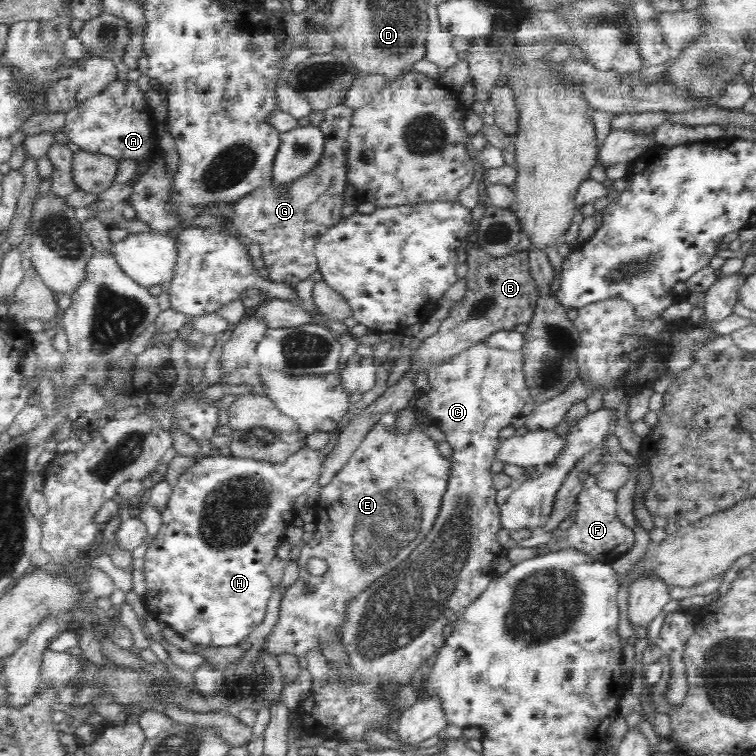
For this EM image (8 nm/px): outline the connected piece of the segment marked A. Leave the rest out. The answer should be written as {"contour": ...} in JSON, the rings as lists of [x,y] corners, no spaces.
{"contour":[[[122,76],[112,80],[104,91],[85,98],[74,110],[66,113],[65,131],[70,141],[94,154],[111,156],[116,162],[134,162],[136,172],[126,186],[135,186],[142,178],[142,164],[148,164],[159,153],[157,124],[152,104],[144,97],[136,82]]]}

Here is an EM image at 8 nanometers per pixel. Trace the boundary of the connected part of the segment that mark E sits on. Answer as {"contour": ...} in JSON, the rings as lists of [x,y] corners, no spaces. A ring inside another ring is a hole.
{"contour":[[[394,412],[383,415],[361,446],[348,458],[348,462],[327,486],[320,489],[318,500],[312,505],[316,526],[296,561],[300,575],[282,595],[279,620],[267,637],[268,647],[274,653],[286,652],[306,660],[322,652],[324,644],[334,646],[338,642],[342,643],[342,628],[348,620],[350,604],[372,584],[399,568],[432,530],[448,484],[450,464],[439,452],[437,443],[420,432],[421,424],[428,424],[429,421],[419,419],[419,424],[414,425],[407,434],[388,435],[388,428],[394,424],[395,416]],[[310,557],[319,557],[328,563],[328,570],[322,576],[313,576],[307,572],[307,560]],[[306,588],[310,588],[309,594],[304,593]]]}

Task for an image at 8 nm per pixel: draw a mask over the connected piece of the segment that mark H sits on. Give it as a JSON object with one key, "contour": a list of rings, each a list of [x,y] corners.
{"contour":[[[306,446],[300,448],[288,456],[284,462],[268,462],[266,460],[254,460],[248,458],[214,456],[205,457],[190,466],[179,478],[176,486],[173,487],[173,494],[170,498],[168,509],[161,516],[160,528],[153,542],[146,548],[144,554],[144,576],[146,577],[146,596],[142,598],[148,613],[156,616],[172,630],[176,630],[184,640],[194,644],[206,646],[222,646],[239,644],[245,636],[250,634],[266,616],[268,602],[272,598],[275,584],[268,577],[267,567],[276,557],[276,550],[284,539],[283,530],[292,523],[295,518],[293,511],[294,500],[298,496],[308,493],[323,476],[323,469],[327,459],[331,456],[332,449],[313,448]]]}

